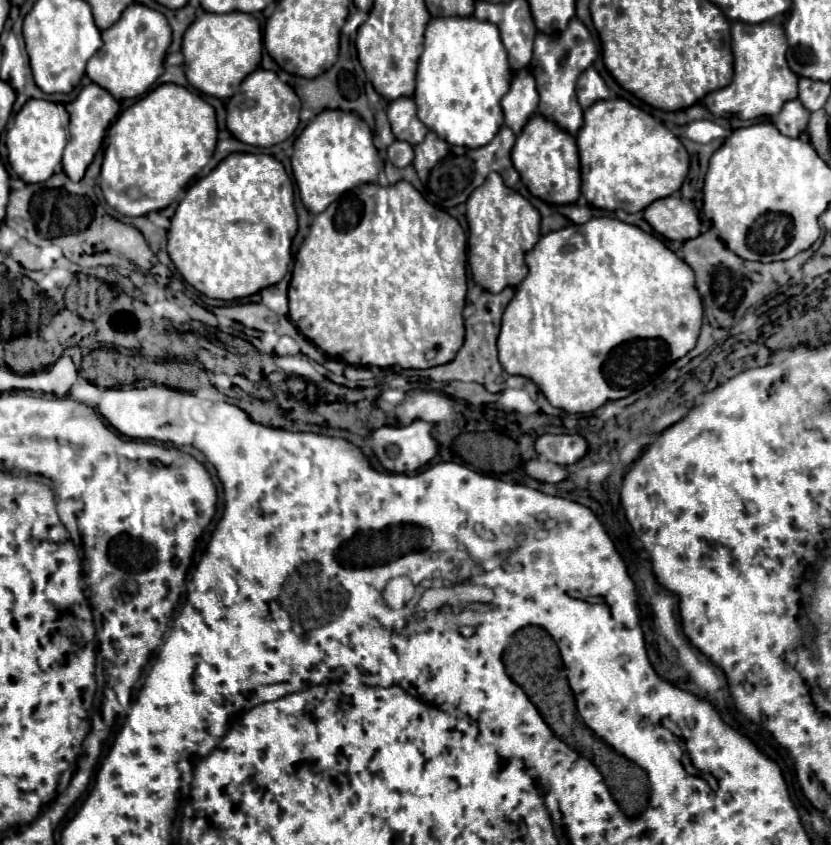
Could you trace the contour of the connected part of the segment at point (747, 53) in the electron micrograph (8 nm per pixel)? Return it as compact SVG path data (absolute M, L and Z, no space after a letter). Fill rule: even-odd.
M770 21L750 25L750 23L732 23L732 53L734 53L734 79L728 87L708 93L704 97L706 109L714 117L736 115L738 119L756 119L756 117L774 117L780 113L780 107L796 99L798 95L798 77L790 71L786 63L784 29Z

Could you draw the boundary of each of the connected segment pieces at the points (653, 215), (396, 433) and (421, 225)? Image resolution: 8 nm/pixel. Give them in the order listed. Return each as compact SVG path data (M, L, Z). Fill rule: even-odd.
M680 197L658 199L644 209L650 227L668 241L688 241L700 233L700 217L690 201Z
M414 421L406 427L380 427L372 431L372 449L386 471L412 473L426 465L436 453L438 443L430 435L432 425Z
M378 183L360 185L348 191L346 195L342 195L326 211L314 217L314 223L310 225L310 233L302 241L296 253L292 279L288 287L288 299L290 299L290 313L288 313L290 321L308 341L312 341L330 359L342 359L344 363L356 365L356 367L400 365L402 369L430 369L436 365L450 363L464 343L462 309L464 309L464 299L466 299L466 235L454 217L450 217L446 211L432 207L422 195L394 195L392 197L392 185L390 187L380 187ZM382 203L386 203L386 209L380 207ZM382 211L392 211L394 221L382 221L384 217ZM428 351L434 351L434 357L428 357Z

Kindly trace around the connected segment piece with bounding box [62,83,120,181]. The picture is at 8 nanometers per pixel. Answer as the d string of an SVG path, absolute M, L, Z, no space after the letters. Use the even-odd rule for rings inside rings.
M90 83L80 91L80 95L72 103L66 105L66 111L70 113L70 127L68 127L70 137L68 137L68 143L66 143L66 149L63 152L62 167L64 173L72 181L80 181L84 177L86 167L92 163L94 155L98 153L98 149L100 149L102 141L104 141L106 129L118 117L120 105L108 91L104 91L96 83Z

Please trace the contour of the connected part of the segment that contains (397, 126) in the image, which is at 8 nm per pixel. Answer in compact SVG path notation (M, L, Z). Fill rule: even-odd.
M400 97L390 103L388 121L396 139L406 141L410 145L420 143L428 133L428 127L424 127L424 123L420 123L420 119L416 117L416 103L410 97Z

